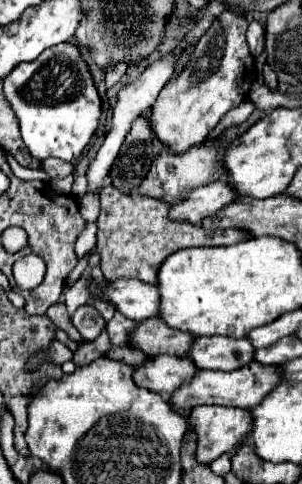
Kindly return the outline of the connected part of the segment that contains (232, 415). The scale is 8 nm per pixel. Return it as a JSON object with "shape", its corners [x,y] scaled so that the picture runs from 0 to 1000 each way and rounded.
{"shape":[[[669,837],[669,841],[642,841],[629,862],[623,862],[629,882],[642,882],[649,899],[656,899],[656,928],[649,928],[649,948],[675,961],[689,961],[695,952],[709,952],[715,944],[728,944],[735,936],[762,932],[768,924],[781,924],[788,915],[801,915],[808,907],[828,907],[834,886],[841,886],[841,870],[821,853],[821,845],[788,845],[788,841],[722,841],[722,837]]]}

